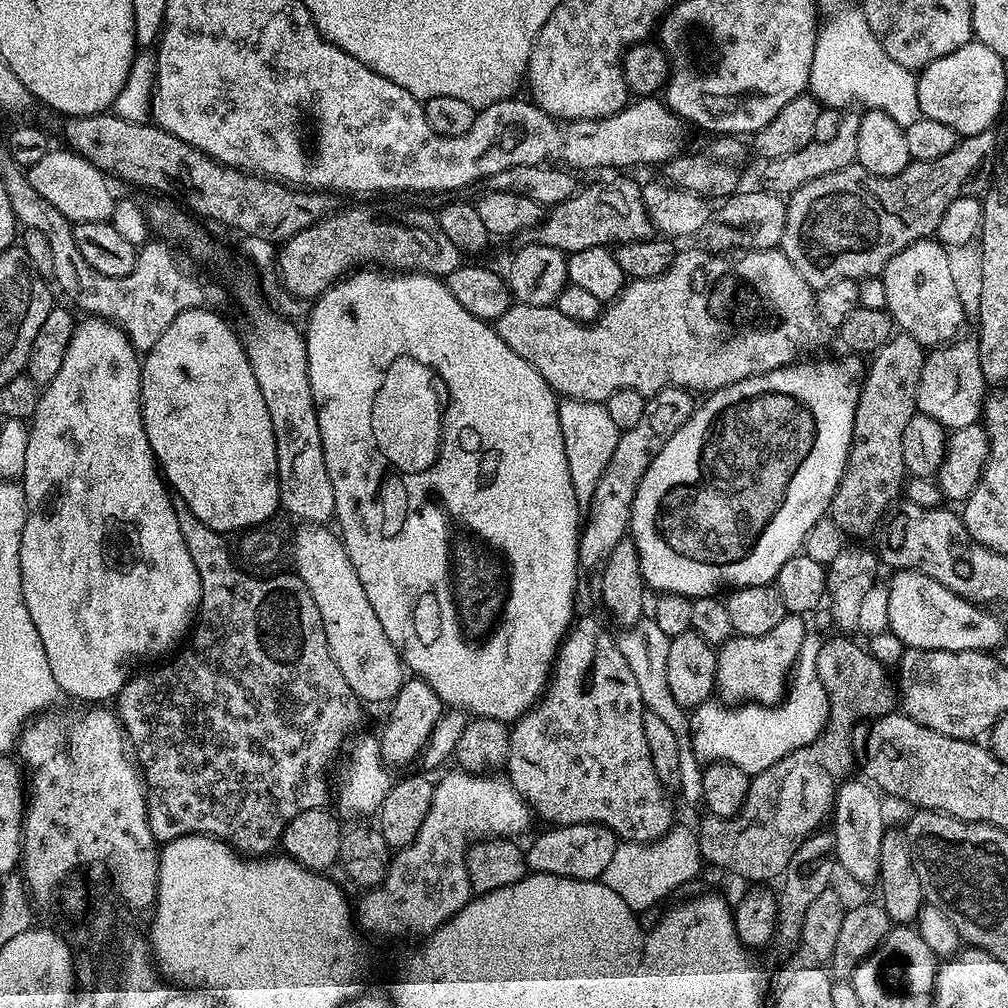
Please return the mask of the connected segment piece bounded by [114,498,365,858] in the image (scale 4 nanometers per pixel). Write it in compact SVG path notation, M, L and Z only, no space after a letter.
M173 499L174 514L178 518L178 530L182 530L182 538L186 542L186 550L190 550L190 558L194 562L194 570L198 570L200 579L200 611L198 619L190 632L187 641L188 649L177 660L156 668L153 672L140 672L129 675L128 681L114 698L114 711L124 727L124 735L134 753L134 759L142 773L144 790L148 797L148 821L152 836L161 845L183 836L213 836L215 840L223 840L232 845L237 852L248 858L263 858L277 847L280 835L286 826L302 810L323 808L330 800L330 776L328 767L336 756L336 751L345 743L344 736L351 737L363 718L365 709L362 701L356 697L354 690L342 678L342 670L334 662L330 654L330 646L326 642L326 630L322 622L322 614L318 614L318 606L314 606L314 598L310 590L301 582L299 576L268 576L265 580L244 580L241 584L228 584L222 573L228 564L216 556L224 556L228 548L224 545L225 537L221 533L210 530L192 513L190 506L182 499Z

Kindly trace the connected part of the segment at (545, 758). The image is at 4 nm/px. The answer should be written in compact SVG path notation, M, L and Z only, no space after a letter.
M584 616L581 620L579 617L574 626L569 628L564 643L556 651L556 663L552 665L548 687L544 689L544 695L540 697L536 707L531 712L524 713L519 720L511 725L509 752L506 761L508 781L512 783L514 790L518 790L520 797L528 803L529 809L539 819L541 816L542 819L549 820L547 822L549 825L602 824L621 841L632 841L640 844L649 844L653 840L662 838L674 825L672 804L668 801L669 793L654 770L654 762L650 762L650 749L646 746L646 734L642 734L642 718L645 711L642 694L638 691L638 682L634 678L634 673L630 671L630 666L626 666L626 658L622 658L622 650L617 637L611 636L594 617Z

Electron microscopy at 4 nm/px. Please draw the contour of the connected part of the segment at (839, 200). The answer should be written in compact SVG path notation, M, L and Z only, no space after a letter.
M989 130L977 136L963 137L950 154L930 162L913 160L906 170L902 170L902 174L875 176L870 174L870 170L854 163L842 170L834 170L834 174L814 178L814 182L806 182L806 186L787 197L788 217L786 230L778 245L779 251L814 290L839 280L859 282L869 276L880 276L896 252L906 250L906 246L919 240L935 237L938 222L942 222L942 214L946 214L950 202L960 196L979 197L989 187L997 167L994 133Z

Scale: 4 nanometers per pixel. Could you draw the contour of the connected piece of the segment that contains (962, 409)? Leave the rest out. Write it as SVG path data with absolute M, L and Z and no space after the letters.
M957 338L925 355L916 395L917 413L929 416L945 430L970 426L981 419L986 399L986 381L980 365L980 345L975 339Z

